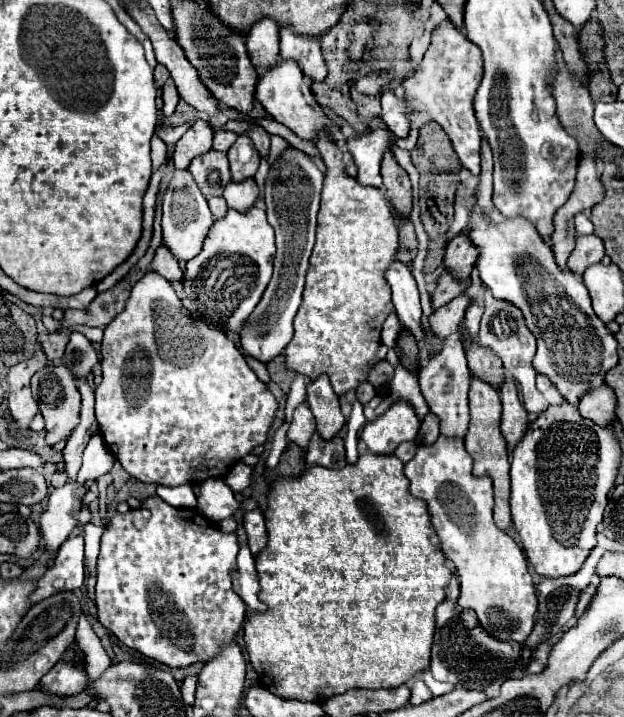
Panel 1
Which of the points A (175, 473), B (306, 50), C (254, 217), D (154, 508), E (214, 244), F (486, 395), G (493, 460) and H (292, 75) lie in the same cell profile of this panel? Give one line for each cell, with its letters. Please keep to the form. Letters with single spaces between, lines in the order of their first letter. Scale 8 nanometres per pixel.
A
B
C E
D
F G
H

